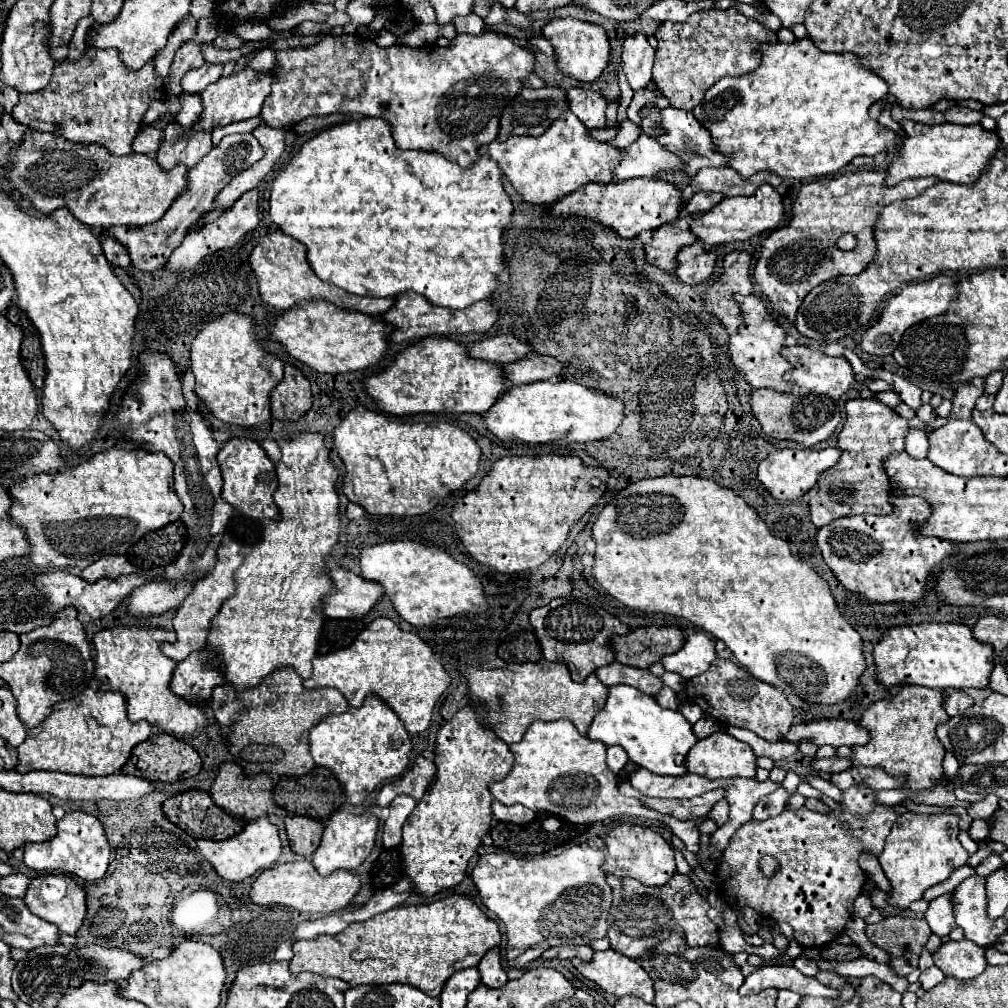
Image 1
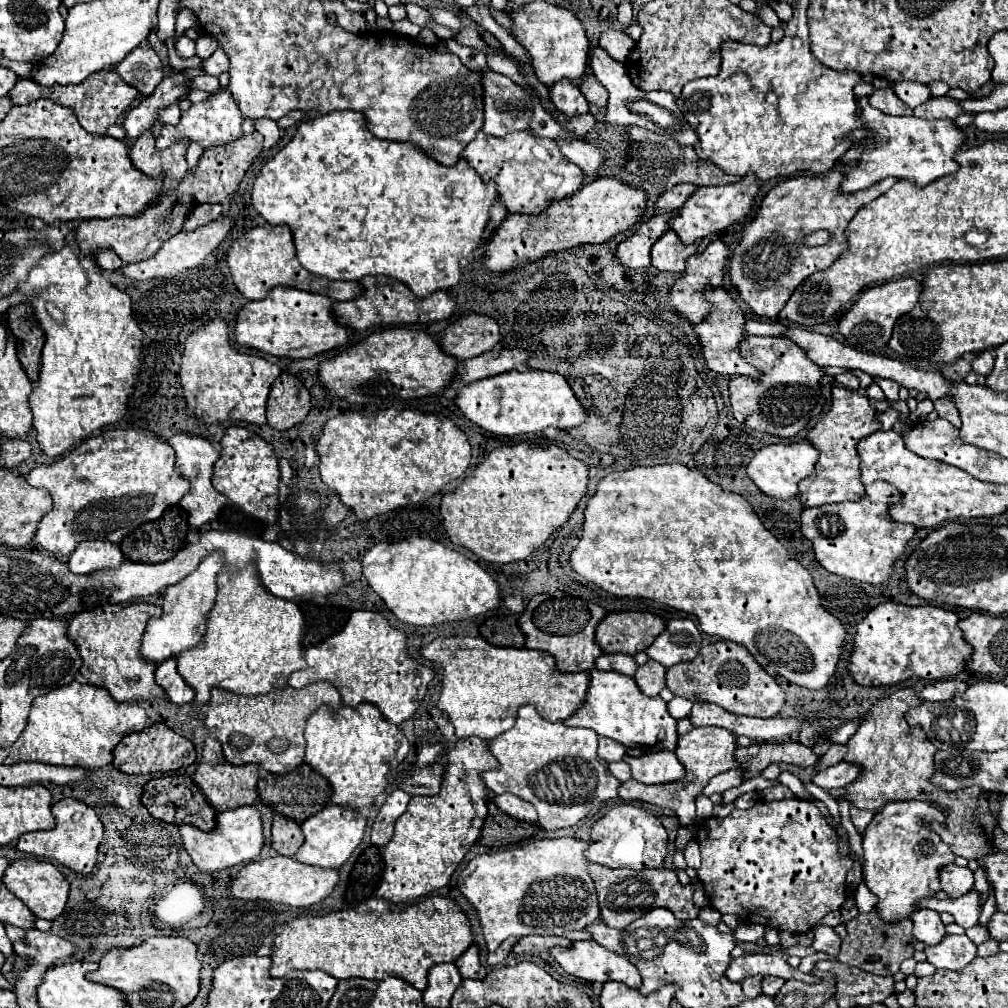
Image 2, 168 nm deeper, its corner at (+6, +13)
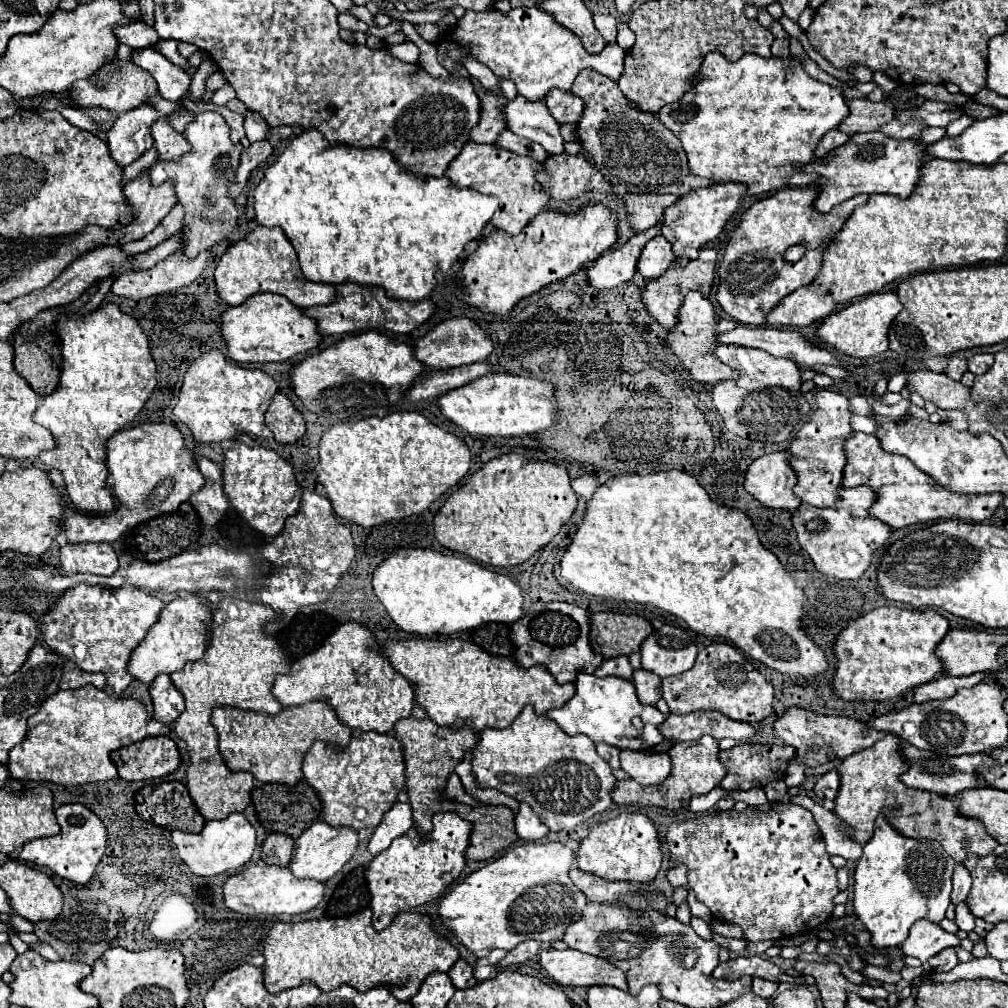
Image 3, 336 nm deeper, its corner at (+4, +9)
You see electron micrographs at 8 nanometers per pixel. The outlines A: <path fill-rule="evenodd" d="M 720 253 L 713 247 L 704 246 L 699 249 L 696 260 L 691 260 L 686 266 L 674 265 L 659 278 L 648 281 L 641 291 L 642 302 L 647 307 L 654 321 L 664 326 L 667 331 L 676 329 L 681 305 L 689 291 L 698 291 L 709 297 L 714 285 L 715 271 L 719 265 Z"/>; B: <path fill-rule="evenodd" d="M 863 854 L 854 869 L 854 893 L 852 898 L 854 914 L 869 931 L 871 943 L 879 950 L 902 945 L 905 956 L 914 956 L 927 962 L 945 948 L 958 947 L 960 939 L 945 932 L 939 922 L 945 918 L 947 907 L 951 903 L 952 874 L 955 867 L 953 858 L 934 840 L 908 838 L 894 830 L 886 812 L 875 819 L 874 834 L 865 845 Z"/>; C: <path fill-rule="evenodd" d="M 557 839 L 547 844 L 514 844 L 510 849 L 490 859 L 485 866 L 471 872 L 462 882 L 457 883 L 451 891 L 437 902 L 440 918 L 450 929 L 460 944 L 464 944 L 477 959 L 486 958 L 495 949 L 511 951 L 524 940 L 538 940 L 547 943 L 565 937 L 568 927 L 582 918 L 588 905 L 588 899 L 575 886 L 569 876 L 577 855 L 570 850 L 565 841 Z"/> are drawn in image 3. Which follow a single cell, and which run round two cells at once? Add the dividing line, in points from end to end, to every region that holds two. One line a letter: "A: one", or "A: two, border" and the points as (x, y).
A: one
B: two, border (938, 924), (923, 918), (917, 920), (909, 929), (908, 935), (902, 941), (902, 944)
C: one

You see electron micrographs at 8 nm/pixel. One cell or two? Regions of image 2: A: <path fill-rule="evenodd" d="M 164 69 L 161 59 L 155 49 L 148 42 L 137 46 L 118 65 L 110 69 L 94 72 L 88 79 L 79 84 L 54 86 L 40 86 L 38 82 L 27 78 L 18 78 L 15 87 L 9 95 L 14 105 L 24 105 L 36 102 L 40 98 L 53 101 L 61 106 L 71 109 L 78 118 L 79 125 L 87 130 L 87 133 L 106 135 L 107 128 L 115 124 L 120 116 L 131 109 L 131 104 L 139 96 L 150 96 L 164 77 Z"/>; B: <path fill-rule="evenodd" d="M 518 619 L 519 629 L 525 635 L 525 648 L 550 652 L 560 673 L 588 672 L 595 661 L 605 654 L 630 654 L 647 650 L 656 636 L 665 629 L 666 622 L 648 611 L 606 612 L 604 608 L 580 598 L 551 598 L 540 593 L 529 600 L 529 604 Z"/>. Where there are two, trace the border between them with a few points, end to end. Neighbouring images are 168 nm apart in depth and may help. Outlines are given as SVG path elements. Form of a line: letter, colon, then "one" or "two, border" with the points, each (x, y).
A: two, border (110, 70), (113, 70), (140, 95)
B: two, border (608, 612), (598, 622), (594, 631), (594, 639), (602, 652)

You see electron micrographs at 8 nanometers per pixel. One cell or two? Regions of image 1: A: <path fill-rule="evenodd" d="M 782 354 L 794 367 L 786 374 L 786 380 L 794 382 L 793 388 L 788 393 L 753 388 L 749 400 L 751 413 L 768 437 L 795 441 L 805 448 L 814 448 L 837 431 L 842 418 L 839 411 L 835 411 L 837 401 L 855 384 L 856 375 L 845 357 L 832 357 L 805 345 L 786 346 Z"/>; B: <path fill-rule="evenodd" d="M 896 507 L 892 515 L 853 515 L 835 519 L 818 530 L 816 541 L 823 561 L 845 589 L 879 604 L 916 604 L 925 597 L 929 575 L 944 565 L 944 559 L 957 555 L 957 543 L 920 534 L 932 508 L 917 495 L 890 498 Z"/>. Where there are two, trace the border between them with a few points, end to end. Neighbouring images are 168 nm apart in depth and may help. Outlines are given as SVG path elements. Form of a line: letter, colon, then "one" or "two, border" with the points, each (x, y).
A: one
B: one

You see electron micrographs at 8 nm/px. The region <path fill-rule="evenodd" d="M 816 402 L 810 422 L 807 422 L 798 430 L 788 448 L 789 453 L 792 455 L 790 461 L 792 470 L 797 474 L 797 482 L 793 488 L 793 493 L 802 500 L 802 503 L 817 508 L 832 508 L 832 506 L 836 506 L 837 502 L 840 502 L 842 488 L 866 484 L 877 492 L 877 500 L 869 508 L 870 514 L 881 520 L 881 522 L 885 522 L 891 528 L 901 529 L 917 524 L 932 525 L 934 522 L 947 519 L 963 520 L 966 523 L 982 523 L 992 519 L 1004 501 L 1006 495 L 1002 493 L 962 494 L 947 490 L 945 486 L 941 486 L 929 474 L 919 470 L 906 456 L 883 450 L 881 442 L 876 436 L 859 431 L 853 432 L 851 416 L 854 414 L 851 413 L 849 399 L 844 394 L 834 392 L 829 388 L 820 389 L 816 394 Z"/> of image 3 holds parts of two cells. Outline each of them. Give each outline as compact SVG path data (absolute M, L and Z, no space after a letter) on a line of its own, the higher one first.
M829 388L818 390L816 402L810 422L798 430L788 448L792 455L792 470L797 474L793 493L802 503L817 508L832 508L840 502L840 491L844 488L842 482L846 463L845 442L854 433L851 427L851 416L854 414L849 409L848 397Z
M854 432L845 442L846 463L843 487L851 488L866 484L877 492L877 500L869 508L873 517L885 522L891 528L927 524L956 519L966 523L982 523L993 518L1006 497L1002 493L962 494L947 490L937 480L919 470L909 458L886 452L881 447L879 438L874 435Z

